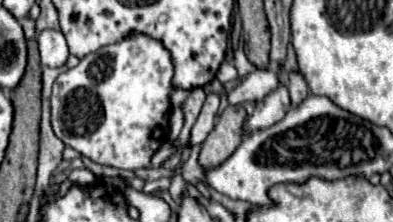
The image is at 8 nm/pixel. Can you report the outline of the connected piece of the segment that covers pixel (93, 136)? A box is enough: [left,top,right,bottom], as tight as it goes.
[52,33,176,171]

